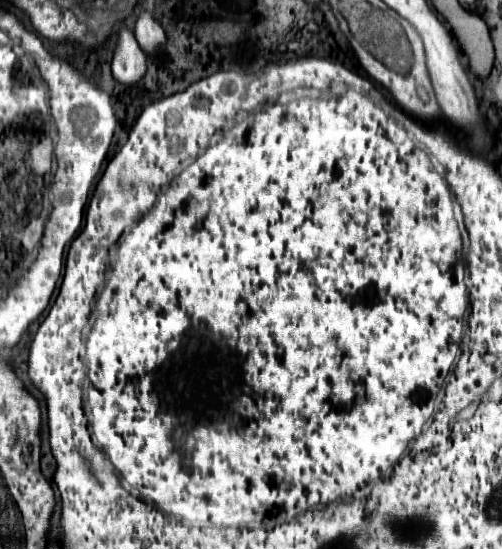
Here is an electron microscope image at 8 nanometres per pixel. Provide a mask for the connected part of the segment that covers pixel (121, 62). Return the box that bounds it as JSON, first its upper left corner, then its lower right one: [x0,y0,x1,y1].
[111,26,147,84]

